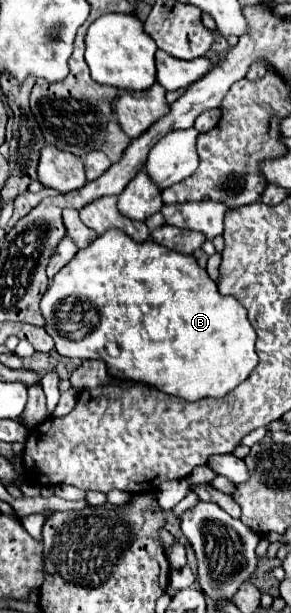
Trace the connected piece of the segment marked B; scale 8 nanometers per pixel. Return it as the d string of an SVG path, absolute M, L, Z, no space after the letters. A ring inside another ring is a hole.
M109 229L107 233L99 235L97 241L93 241L85 249L79 249L77 255L55 277L49 279L47 293L41 299L41 313L43 313L43 319L45 319L45 329L53 337L55 349L57 349L57 353L61 357L103 359L109 365L109 371L115 377L141 381L141 383L151 383L151 385L157 385L159 389L163 389L165 393L173 393L173 395L189 399L189 401L197 401L201 397L223 397L225 393L235 389L241 381L245 381L249 377L249 373L253 371L253 367L257 365L257 353L255 353L255 337L257 335L255 335L255 331L253 331L241 303L237 299L233 299L233 297L221 295L217 291L217 283L209 277L209 273L203 267L199 267L199 263L197 263L197 259L193 255L181 255L177 251L165 249L163 245L157 245L151 239L147 239L145 243L135 243L121 229ZM107 341L115 341L119 345L119 349L121 349L119 357L111 359L111 357L105 355L105 343Z

